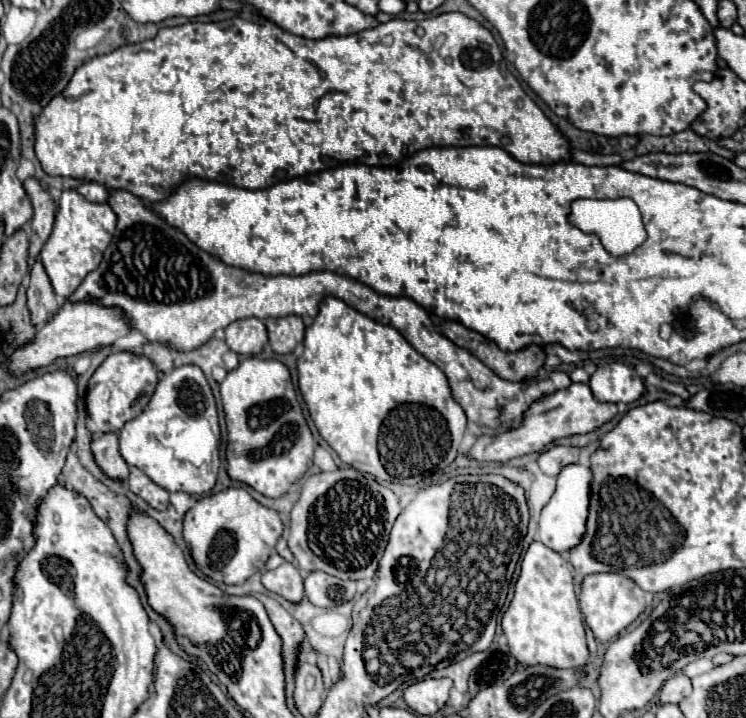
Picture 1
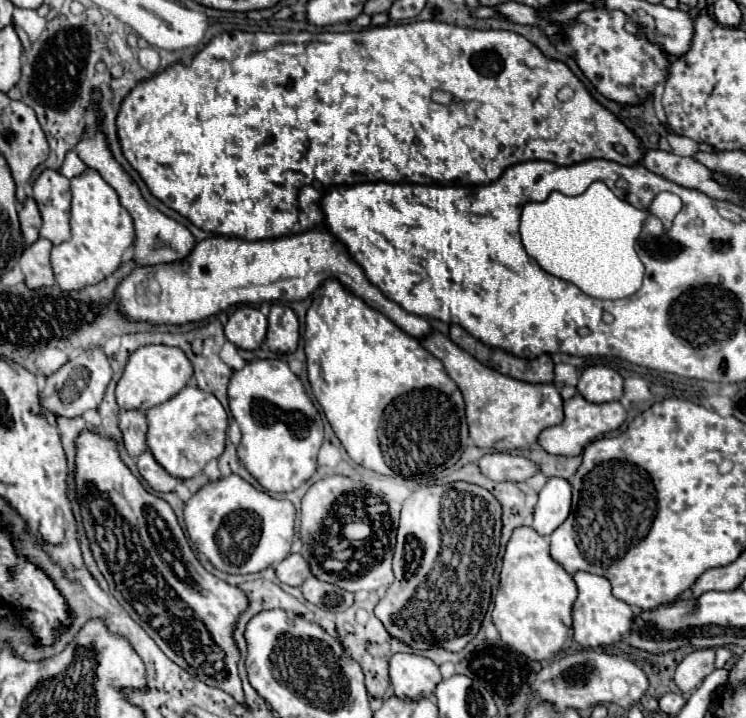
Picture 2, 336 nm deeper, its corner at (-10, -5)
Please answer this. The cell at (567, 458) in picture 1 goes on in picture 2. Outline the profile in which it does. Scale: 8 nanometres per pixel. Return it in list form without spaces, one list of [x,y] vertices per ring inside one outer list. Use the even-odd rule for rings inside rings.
[[[487,453],[479,459],[477,465],[481,473],[493,481],[525,481],[539,473],[533,461],[509,453]]]

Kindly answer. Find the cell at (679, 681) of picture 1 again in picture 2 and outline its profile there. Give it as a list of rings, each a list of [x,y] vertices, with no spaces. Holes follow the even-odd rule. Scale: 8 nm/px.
[[[699,649],[689,653],[675,671],[675,683],[683,693],[693,691],[703,677],[715,669],[715,649]]]

